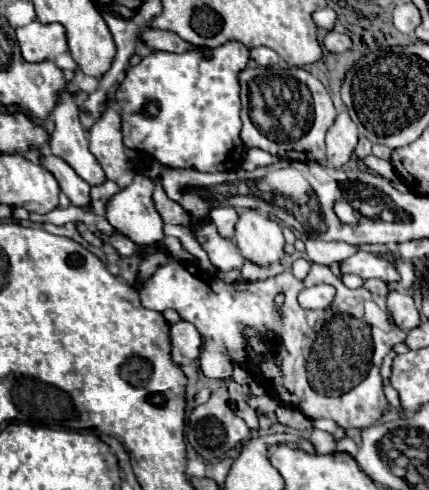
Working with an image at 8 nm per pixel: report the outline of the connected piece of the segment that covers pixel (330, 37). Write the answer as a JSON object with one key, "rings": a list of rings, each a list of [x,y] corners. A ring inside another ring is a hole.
{"rings":[[[334,30],[328,32],[326,38],[324,38],[324,48],[330,50],[330,52],[346,52],[350,46],[352,46],[350,36],[340,34],[340,32],[334,32]]]}

